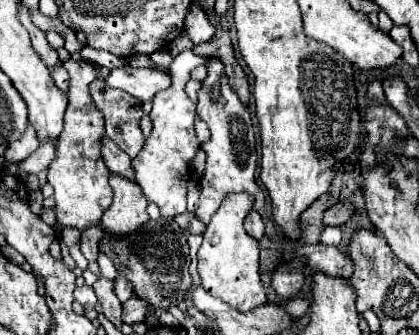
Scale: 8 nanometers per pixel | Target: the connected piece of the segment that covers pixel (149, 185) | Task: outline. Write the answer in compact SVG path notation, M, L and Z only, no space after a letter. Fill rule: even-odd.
M182 51L172 61L170 65L172 85L170 89L154 95L150 111L152 133L142 151L138 153L138 157L132 159L136 183L142 187L144 197L160 207L164 219L186 213L186 183L190 177L190 163L196 155L196 149L200 149L200 143L194 133L194 119L196 119L194 103L184 93L184 85L190 80L190 71L203 63L204 57L194 55L192 51Z

